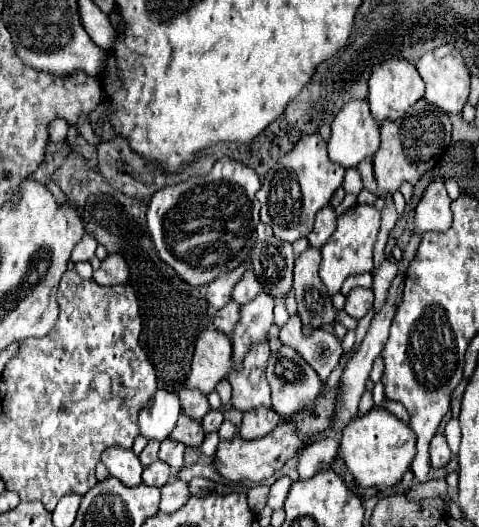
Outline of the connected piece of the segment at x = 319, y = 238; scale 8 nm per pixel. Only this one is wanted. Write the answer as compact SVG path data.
M325 206L317 212L317 218L315 218L315 228L313 232L307 236L309 238L309 244L313 248L321 248L329 236L335 232L335 222L337 222L337 212L335 208L331 206Z

